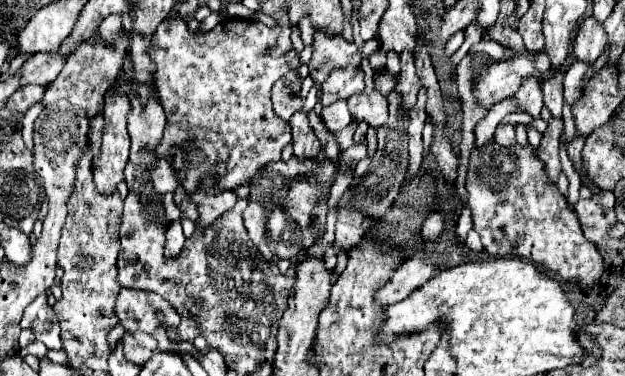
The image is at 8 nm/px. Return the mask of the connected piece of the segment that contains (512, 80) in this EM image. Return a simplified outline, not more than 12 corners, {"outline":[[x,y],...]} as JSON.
{"outline":[[520,54],[474,78],[474,100],[490,110],[512,96],[534,62]]}

